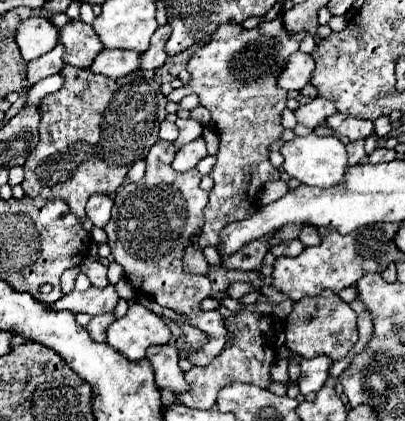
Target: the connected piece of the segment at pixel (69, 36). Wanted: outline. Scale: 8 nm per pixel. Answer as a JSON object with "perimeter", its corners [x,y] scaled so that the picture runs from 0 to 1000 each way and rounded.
{"perimeter":[[[173,48],[148,67],[148,105],[158,109],[158,147],[188,162],[217,162],[257,119],[232,67],[202,48]]]}

